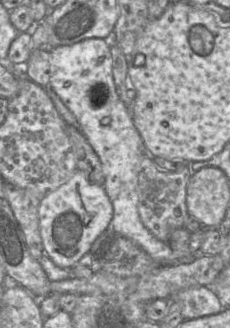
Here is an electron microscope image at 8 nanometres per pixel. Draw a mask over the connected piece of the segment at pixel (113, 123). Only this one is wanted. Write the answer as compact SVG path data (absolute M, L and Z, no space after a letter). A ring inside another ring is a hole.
M89 38L72 45L60 45L50 51L51 78L49 86L60 97L63 104L72 112L79 123L79 130L86 137L98 155L104 174L104 189L113 208L110 229L132 240L159 264L184 264L192 261L178 261L173 258L173 250L168 243L157 239L141 222L138 213L138 172L141 160L148 154L137 131L130 109L120 99L112 74L110 48L102 38Z

